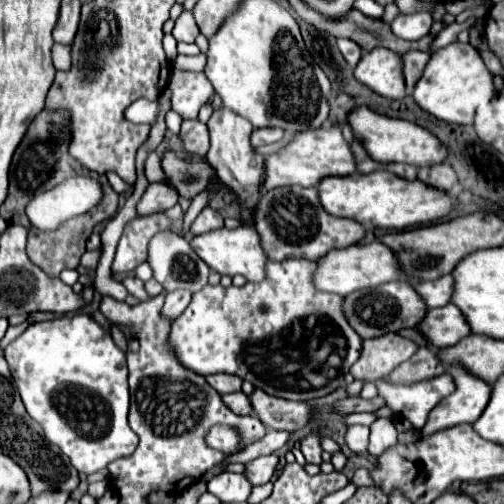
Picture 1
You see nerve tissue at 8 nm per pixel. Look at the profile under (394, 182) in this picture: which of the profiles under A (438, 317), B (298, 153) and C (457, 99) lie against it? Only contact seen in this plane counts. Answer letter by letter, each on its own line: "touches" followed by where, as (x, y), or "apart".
A: apart
B: touches (337, 176)
C: apart

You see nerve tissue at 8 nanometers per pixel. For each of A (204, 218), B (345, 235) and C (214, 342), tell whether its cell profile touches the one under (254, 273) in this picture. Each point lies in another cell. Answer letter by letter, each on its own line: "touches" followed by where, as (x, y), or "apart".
A: touches (209, 231)
B: touches (262, 242)
C: touches (263, 279)

